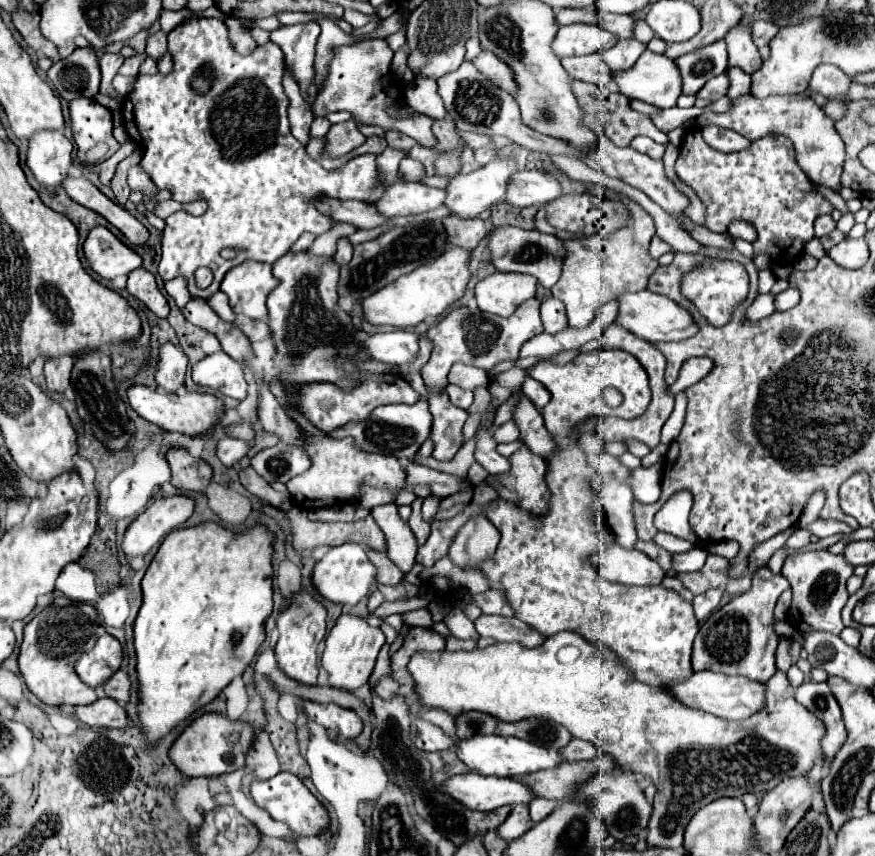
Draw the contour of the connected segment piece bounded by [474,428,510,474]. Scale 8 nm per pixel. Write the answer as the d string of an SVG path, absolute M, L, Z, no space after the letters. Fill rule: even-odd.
M490 428L476 432L474 458L476 458L476 462L482 464L490 474L502 474L502 472L510 470L508 458L500 456L500 454L496 452L496 440L494 440Z

